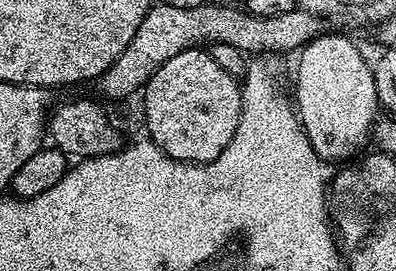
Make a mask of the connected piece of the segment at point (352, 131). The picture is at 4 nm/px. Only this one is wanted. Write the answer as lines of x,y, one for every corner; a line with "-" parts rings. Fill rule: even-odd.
331,34
316,36
310,43
299,49
299,56
300,61
296,64
294,107
300,117
300,124
304,127
304,133
310,138
310,146
322,162
328,162
328,160
351,161
361,151
359,148
363,146
364,139
367,136
369,139
378,119
373,65
369,61
368,64
364,61
359,46
348,36
331,36

